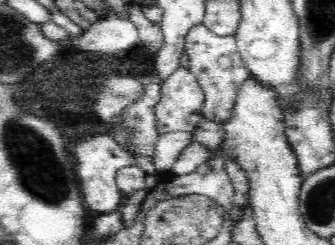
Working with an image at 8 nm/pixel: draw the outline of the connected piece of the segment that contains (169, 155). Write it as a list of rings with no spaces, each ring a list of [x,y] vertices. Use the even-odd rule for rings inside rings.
[[[194,130],[167,132],[167,134],[159,134],[155,139],[151,159],[155,166],[154,172],[160,178],[171,172],[183,150],[194,140],[195,134]]]

